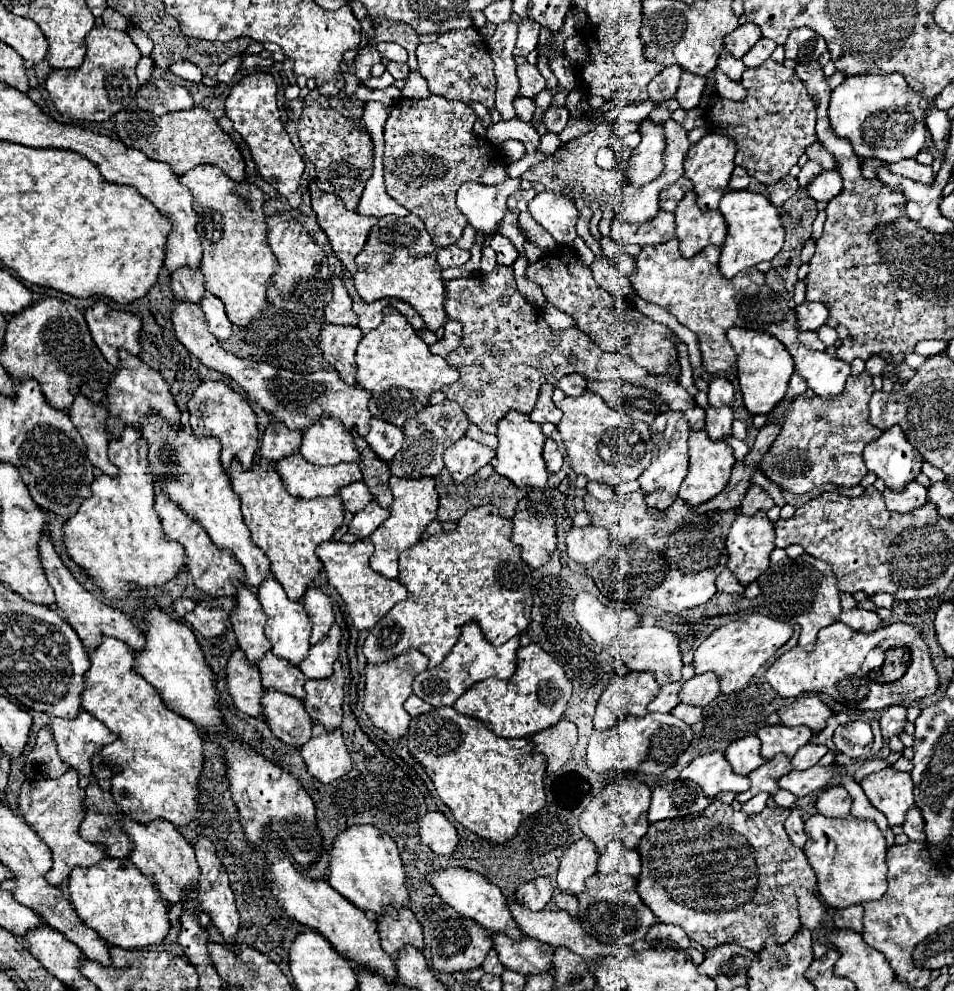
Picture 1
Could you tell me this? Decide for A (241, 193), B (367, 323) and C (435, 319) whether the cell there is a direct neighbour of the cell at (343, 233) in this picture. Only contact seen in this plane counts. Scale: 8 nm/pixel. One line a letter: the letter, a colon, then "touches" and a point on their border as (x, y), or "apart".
A: apart
B: apart
C: touches (362, 248)

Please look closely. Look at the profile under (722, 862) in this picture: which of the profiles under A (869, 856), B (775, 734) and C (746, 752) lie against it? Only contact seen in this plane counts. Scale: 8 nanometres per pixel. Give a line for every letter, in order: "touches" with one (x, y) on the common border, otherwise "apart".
A: touches (810, 867)
B: apart
C: apart

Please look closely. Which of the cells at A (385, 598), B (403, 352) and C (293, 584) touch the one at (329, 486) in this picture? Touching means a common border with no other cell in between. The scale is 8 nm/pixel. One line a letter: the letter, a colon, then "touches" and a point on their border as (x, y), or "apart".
A: apart
B: apart
C: touches (295, 495)

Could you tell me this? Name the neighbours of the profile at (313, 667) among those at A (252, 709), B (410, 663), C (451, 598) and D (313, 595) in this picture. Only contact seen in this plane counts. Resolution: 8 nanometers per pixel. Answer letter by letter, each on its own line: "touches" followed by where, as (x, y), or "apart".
A: apart
B: apart
C: apart
D: touches (325, 635)

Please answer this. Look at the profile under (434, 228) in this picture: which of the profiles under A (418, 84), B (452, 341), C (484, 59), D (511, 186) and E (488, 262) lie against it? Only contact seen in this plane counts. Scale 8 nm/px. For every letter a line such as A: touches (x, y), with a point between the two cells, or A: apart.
A: touches (416, 98)
B: apart
C: touches (449, 99)
D: touches (472, 181)
E: apart

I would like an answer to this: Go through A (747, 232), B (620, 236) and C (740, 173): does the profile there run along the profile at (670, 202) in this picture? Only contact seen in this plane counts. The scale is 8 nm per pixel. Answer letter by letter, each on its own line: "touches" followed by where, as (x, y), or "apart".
A: apart
B: touches (667, 211)
C: apart

